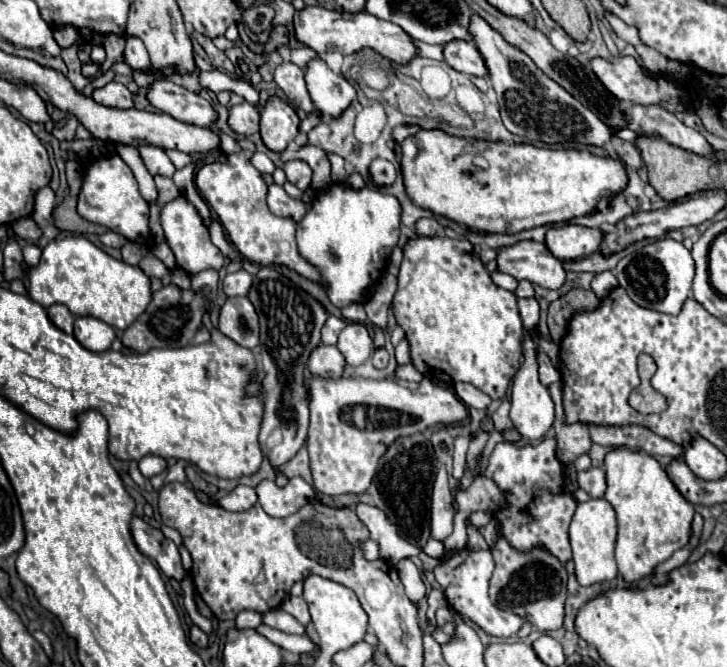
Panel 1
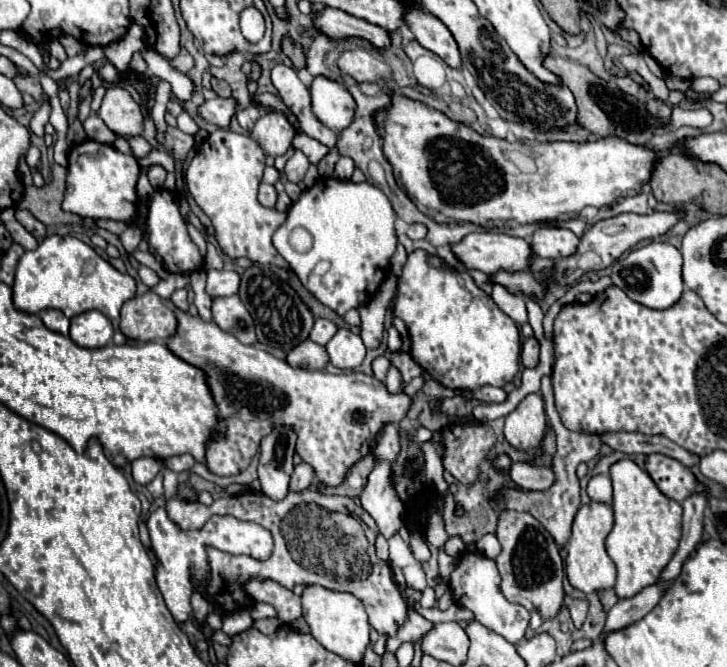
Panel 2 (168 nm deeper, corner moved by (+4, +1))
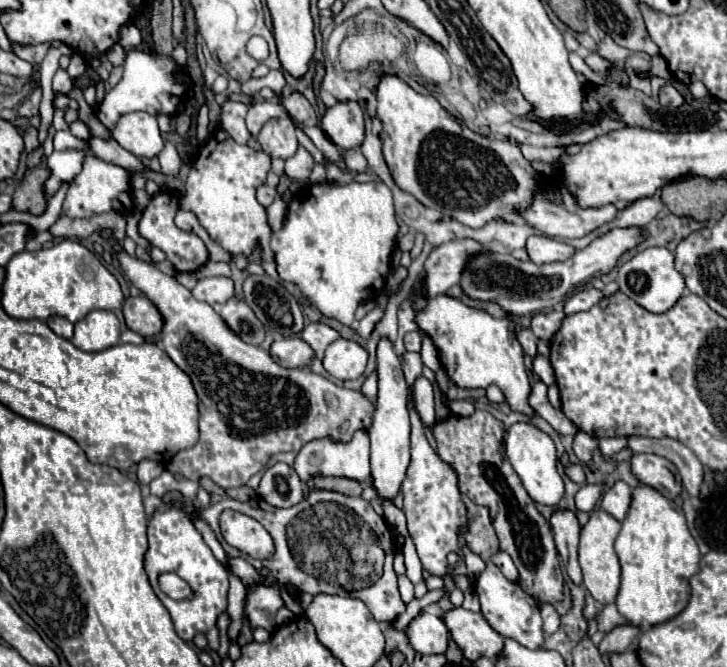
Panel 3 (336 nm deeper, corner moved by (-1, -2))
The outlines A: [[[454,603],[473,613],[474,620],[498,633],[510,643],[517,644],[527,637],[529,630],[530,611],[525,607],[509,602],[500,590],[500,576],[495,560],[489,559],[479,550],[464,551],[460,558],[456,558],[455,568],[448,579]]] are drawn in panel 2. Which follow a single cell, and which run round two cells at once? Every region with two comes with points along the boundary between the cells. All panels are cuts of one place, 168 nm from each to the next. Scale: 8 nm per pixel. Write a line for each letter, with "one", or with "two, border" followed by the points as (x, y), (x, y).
A: one

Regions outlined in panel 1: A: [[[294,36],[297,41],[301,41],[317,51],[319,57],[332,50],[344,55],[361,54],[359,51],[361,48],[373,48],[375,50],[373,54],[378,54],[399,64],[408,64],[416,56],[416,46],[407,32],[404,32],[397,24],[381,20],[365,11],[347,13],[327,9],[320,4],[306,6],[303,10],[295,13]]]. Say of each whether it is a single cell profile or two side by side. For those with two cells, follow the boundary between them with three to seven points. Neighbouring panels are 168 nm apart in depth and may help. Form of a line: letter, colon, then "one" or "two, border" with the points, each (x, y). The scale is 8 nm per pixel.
A: one

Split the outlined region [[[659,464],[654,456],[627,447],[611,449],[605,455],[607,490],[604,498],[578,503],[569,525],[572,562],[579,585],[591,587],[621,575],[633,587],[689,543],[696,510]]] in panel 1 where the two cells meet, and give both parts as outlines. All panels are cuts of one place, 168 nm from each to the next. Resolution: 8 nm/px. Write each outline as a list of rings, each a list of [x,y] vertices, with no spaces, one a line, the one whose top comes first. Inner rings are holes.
[[[627,447],[611,449],[611,452],[608,452],[604,458],[607,481],[604,498],[615,510],[618,523],[614,556],[617,561],[618,575],[621,575],[631,587],[635,582],[652,574],[658,564],[665,562],[676,550],[686,546],[691,538],[691,523],[696,511],[694,505],[683,498],[681,492],[675,488],[664,468],[659,464],[654,456]]]
[[[590,498],[587,502],[578,503],[568,534],[574,572],[579,585],[591,587],[593,584],[614,580],[618,576],[617,561],[614,556],[618,533],[616,516],[615,510],[605,498]]]

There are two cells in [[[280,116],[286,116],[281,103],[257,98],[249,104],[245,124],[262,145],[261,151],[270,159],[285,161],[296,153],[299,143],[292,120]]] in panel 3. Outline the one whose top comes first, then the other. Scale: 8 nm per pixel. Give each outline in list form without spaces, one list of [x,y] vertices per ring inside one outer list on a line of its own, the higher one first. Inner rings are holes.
[[[257,98],[249,104],[245,124],[249,132],[256,137],[268,120],[280,116],[286,116],[281,103],[276,100]]]
[[[271,118],[261,128],[256,136],[260,142],[261,151],[270,159],[279,158],[283,161],[293,156],[299,143],[296,137],[296,127],[288,118]]]

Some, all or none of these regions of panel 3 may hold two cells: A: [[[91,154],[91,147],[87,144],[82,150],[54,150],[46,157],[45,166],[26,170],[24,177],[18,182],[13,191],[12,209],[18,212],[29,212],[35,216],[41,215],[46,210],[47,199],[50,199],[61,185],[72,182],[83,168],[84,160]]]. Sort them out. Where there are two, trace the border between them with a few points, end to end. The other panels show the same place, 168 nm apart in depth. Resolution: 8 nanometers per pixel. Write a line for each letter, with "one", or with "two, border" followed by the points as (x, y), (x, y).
A: two, border (43, 166), (48, 171), (48, 175), (42, 185), (43, 194), (47, 198)

